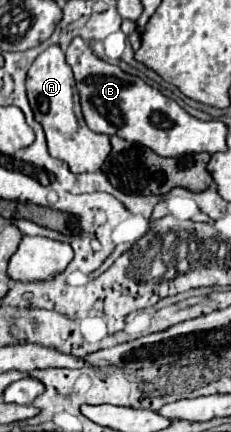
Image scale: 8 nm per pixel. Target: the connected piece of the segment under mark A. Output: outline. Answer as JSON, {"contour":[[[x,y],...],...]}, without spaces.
{"contour":[[[50,45],[36,57],[26,77],[26,93],[34,119],[44,127],[48,153],[64,161],[72,173],[98,171],[110,153],[110,137],[98,135],[88,129],[80,111],[72,69],[58,45]]]}

